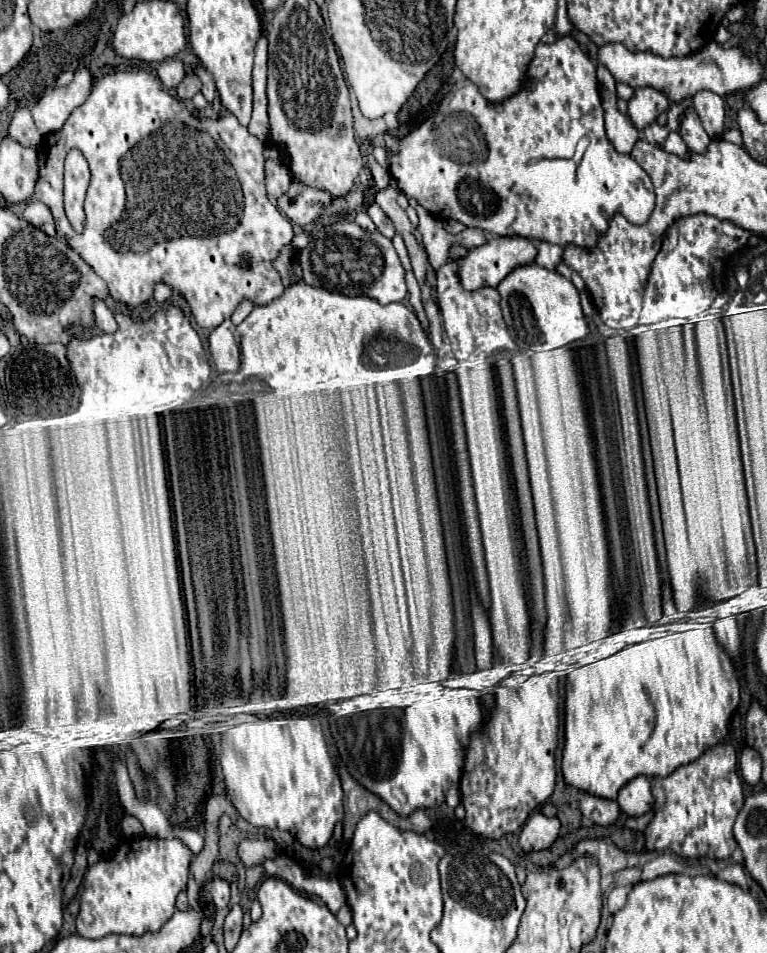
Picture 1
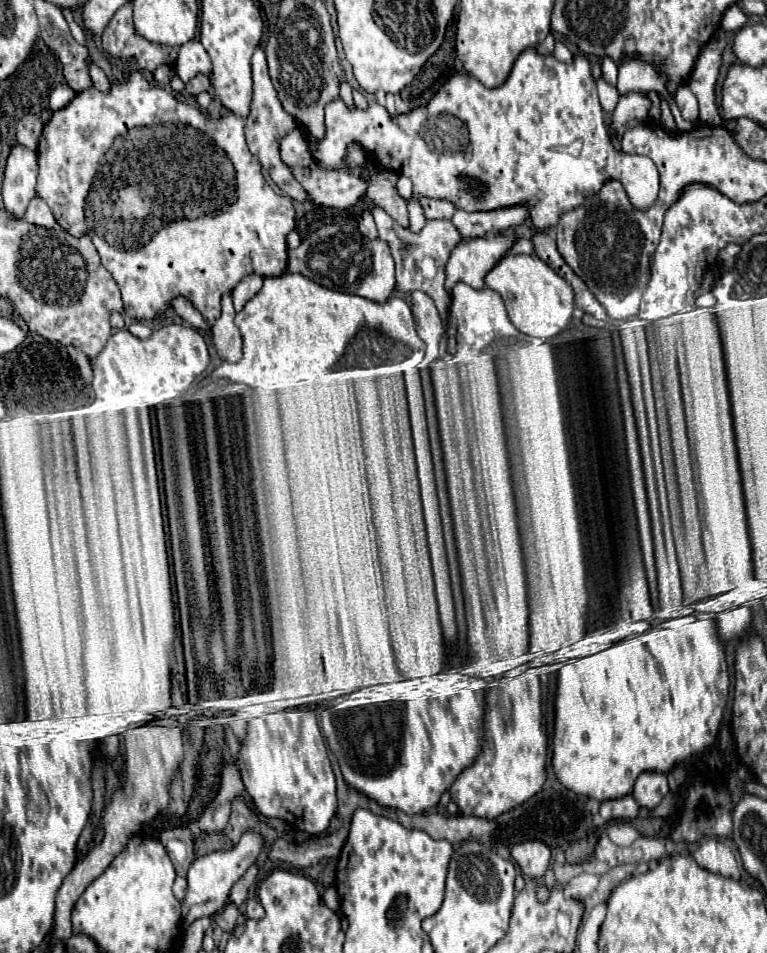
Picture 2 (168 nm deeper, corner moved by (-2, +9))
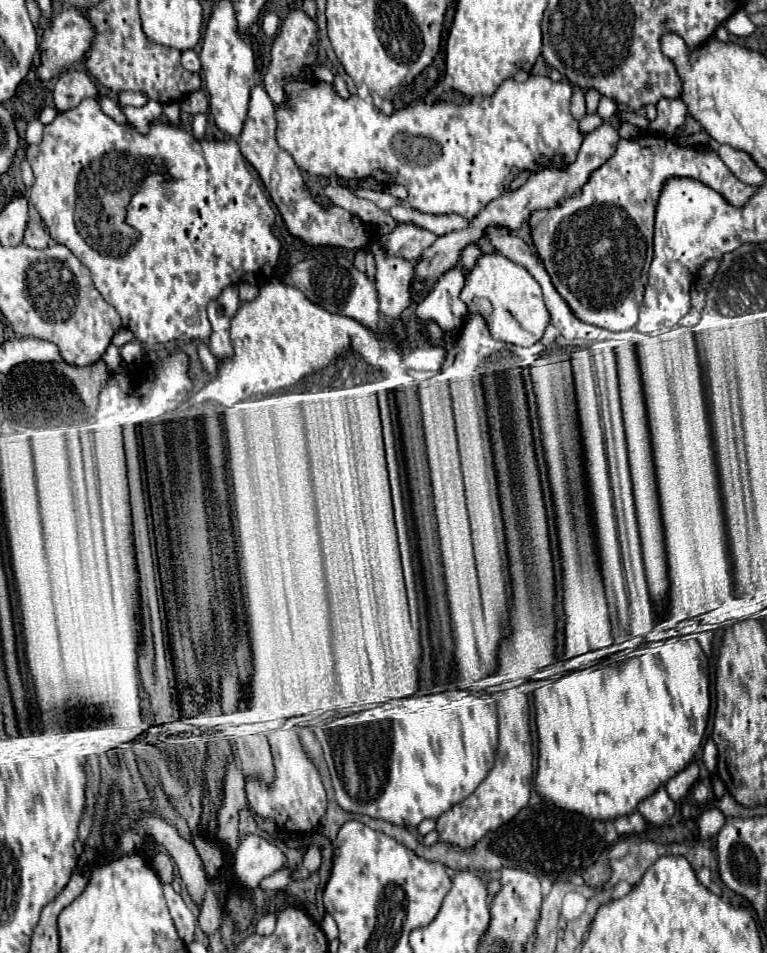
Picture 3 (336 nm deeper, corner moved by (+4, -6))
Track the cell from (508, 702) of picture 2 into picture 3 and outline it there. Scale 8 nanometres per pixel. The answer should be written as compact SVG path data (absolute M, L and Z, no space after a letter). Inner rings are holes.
M525 682L517 688L493 694L499 712L499 748L495 766L469 798L453 806L437 820L435 830L439 834L439 842L447 842L459 848L473 848L487 832L507 824L521 808L527 806L533 778L533 742L529 730L527 692L533 692L539 686L541 682Z

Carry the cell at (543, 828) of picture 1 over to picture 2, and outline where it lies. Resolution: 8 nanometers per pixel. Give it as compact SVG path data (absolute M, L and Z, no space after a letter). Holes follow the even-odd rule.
M523 841L511 847L511 857L521 867L525 877L537 879L547 871L547 865L551 861L551 849L543 841Z

